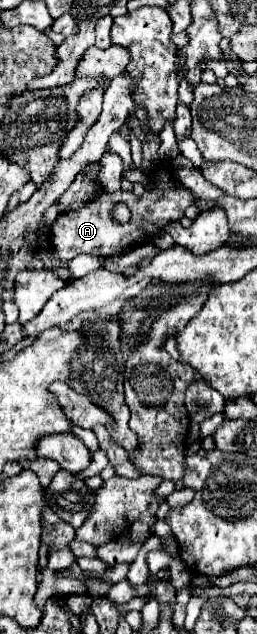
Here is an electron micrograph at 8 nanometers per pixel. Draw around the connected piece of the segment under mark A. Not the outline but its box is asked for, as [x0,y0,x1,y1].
[49,169,199,262]

